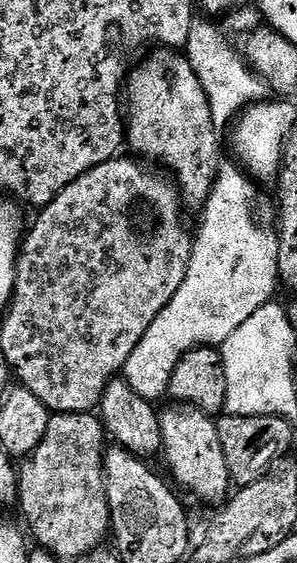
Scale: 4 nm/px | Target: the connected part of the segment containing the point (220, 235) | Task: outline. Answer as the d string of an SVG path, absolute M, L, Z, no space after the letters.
M225 160L221 163L221 171L213 185L211 196L205 202L204 210L200 211L201 227L195 230L191 260L187 264L187 276L183 284L179 284L179 292L171 296L167 308L155 316L151 328L139 340L135 352L131 352L131 360L127 360L123 377L139 396L148 402L156 403L157 398L165 398L171 384L171 372L175 372L175 364L187 352L196 346L211 346L221 348L228 337L244 323L254 312L274 299L274 292L279 287L280 274L278 272L280 231L273 225L257 224L253 214L253 198L255 196L255 182L240 165Z

